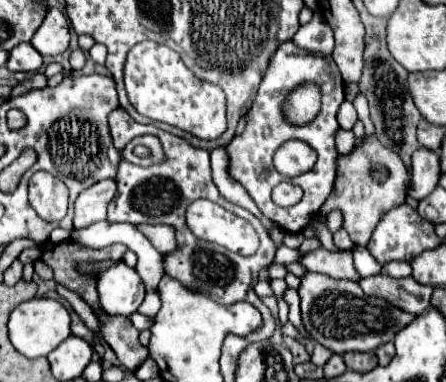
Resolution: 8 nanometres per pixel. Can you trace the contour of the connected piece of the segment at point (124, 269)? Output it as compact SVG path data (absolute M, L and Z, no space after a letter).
M118 260L98 276L98 294L104 312L134 314L142 304L146 290L136 268Z

